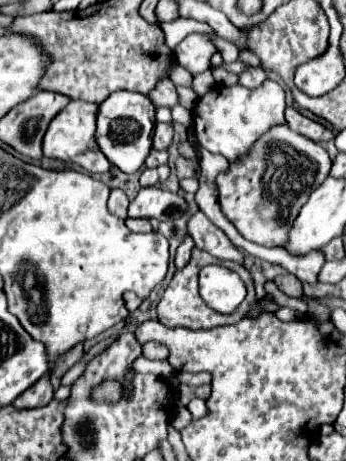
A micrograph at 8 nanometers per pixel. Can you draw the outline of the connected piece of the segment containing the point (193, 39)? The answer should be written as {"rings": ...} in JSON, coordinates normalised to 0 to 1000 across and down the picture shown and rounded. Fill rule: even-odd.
{"rings":[[[546,74],[506,104],[512,134],[529,139],[552,161],[575,161],[598,152],[610,143],[604,130],[621,113],[627,113],[627,100],[598,74]]]}

